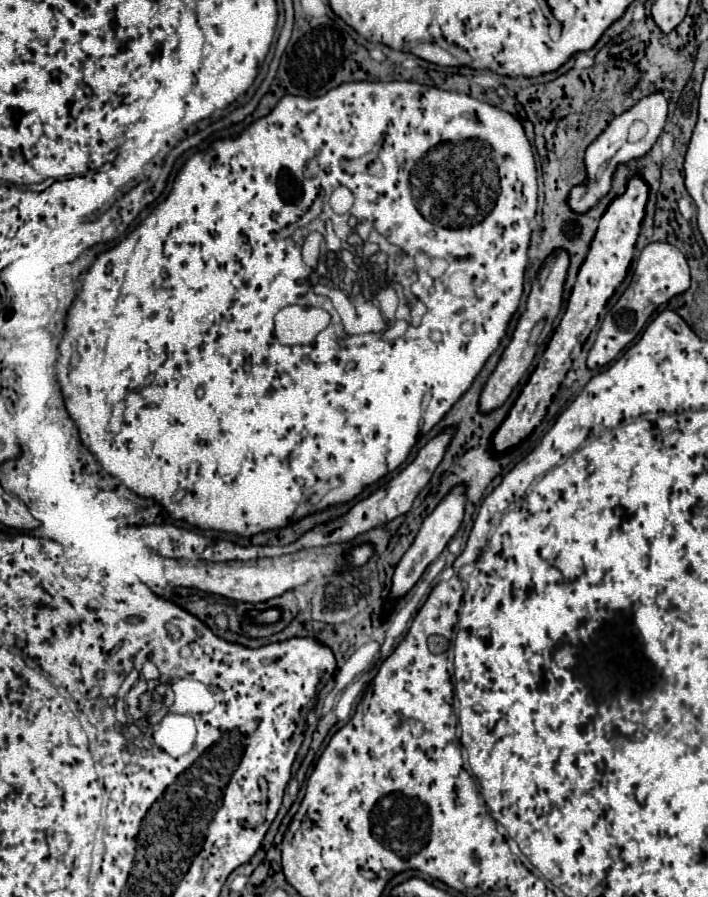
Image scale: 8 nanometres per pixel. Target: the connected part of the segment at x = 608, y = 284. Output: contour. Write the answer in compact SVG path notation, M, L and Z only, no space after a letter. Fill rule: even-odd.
M632 177L628 181L626 193L616 197L610 203L608 211L602 215L602 219L598 223L590 253L588 253L584 265L580 267L580 273L578 273L578 279L576 279L576 285L574 285L574 295L570 295L570 303L574 303L574 299L578 301L578 297L580 297L580 307L584 307L584 311L590 311L590 307L594 307L594 303L596 303L596 311L604 309L606 301L612 297L616 287L622 283L622 279L626 277L628 267L632 263L636 237L638 237L638 231L640 231L640 223L644 219L646 199L648 199L648 185L640 177ZM594 295L600 297L600 299L594 301Z

